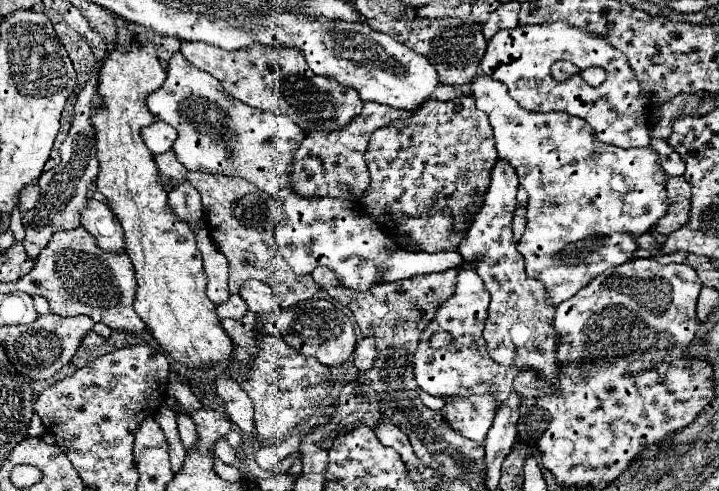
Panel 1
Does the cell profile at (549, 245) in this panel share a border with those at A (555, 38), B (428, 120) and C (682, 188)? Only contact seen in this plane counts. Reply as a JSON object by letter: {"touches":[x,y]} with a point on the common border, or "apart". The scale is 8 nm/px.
{"A":{"touches":[559,111]},"B":{"touches":[489,123]},"C":{"touches":[667,203]}}

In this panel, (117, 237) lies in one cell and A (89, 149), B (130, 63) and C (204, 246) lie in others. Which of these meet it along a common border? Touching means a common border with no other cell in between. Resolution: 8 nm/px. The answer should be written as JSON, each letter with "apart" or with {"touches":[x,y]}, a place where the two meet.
{"A":{"touches":[81,211]},"B":{"touches":[120,224]},"C":"apart"}

